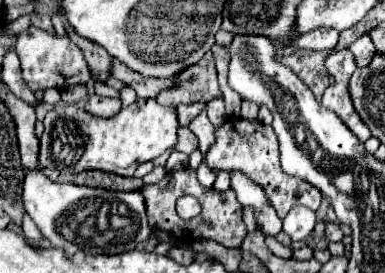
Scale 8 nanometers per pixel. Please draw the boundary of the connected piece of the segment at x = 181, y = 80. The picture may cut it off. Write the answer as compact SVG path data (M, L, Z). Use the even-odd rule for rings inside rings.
M206 52L204 58L176 74L174 86L170 90L162 90L158 94L156 102L162 106L178 106L178 104L192 104L196 100L208 102L212 98L220 96L218 80L216 80L216 68L212 52Z

